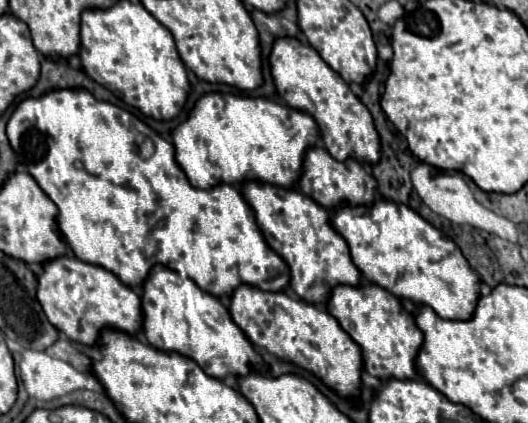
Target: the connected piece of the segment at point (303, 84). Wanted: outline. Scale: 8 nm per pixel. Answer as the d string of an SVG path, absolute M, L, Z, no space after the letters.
M290 37L278 39L270 53L270 67L278 95L288 107L306 111L314 117L320 127L324 147L336 161L346 161L350 157L368 165L376 165L380 161L380 135L370 111L312 47Z

